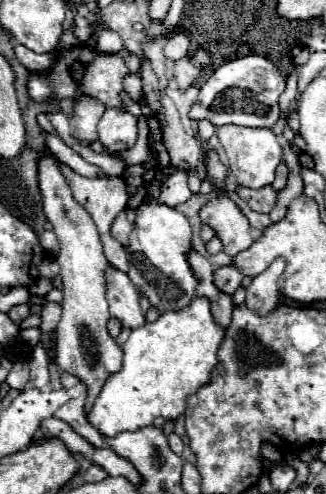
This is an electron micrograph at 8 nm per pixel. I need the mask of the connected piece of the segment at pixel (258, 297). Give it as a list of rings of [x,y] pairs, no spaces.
[[[277,258],[265,272],[257,274],[253,278],[253,282],[249,284],[245,304],[259,316],[265,316],[267,312],[271,312],[277,306],[277,302],[279,302],[277,280],[283,274],[283,270],[285,270],[285,260]]]

